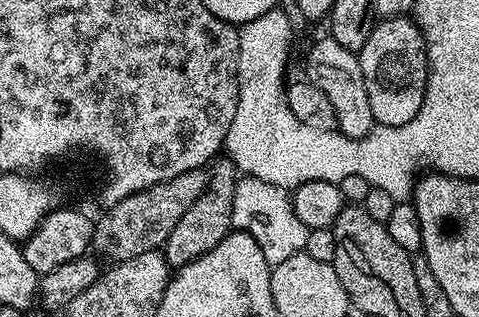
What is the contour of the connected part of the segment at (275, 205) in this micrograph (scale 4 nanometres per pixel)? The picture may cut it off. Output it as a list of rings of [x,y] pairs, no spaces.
[[[239,177],[236,192],[232,196],[232,220],[234,230],[243,230],[256,244],[260,244],[260,252],[264,252],[264,260],[273,268],[284,264],[288,256],[296,256],[306,249],[306,241],[310,235],[307,226],[296,216],[291,195],[276,184],[268,184],[268,180]]]

